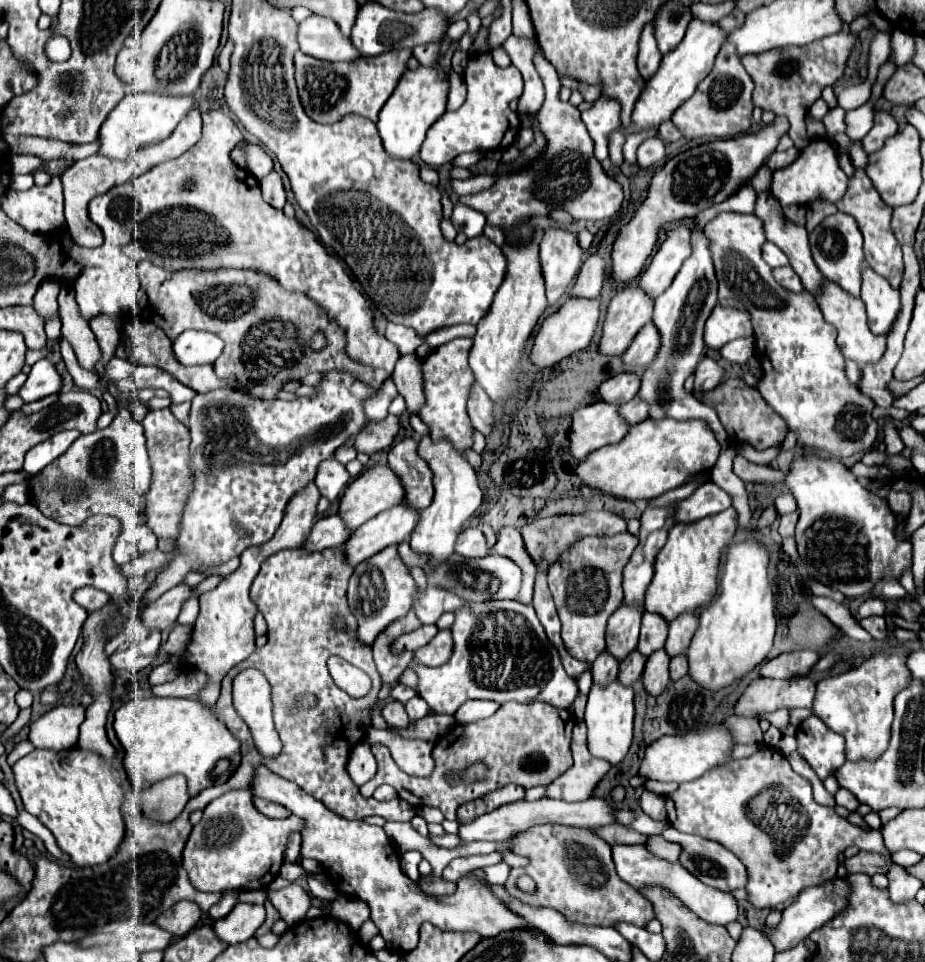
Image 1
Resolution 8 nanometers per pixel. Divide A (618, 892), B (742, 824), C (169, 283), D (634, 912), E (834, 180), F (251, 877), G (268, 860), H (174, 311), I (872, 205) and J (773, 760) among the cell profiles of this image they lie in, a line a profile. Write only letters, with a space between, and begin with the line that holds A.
A D
B J
C H
E
F G
I

